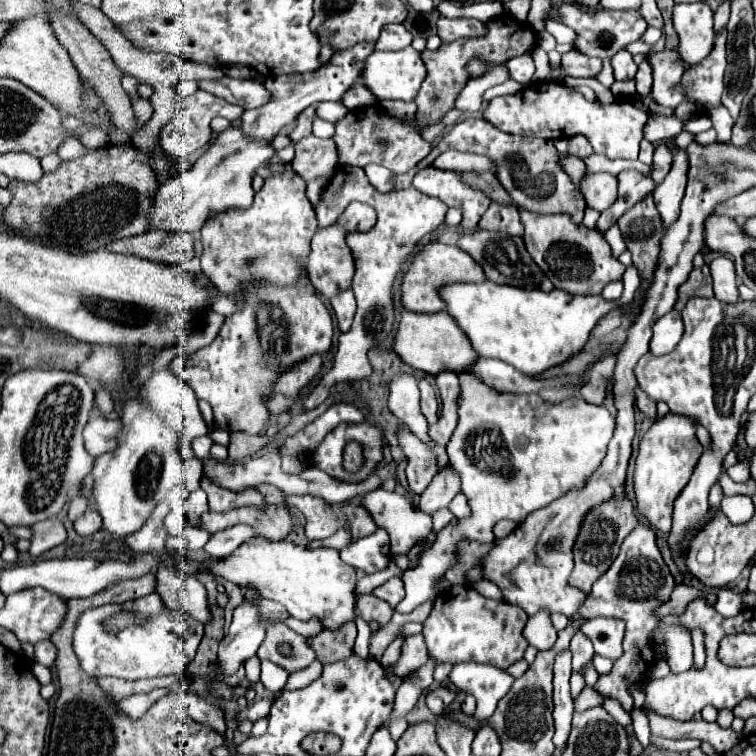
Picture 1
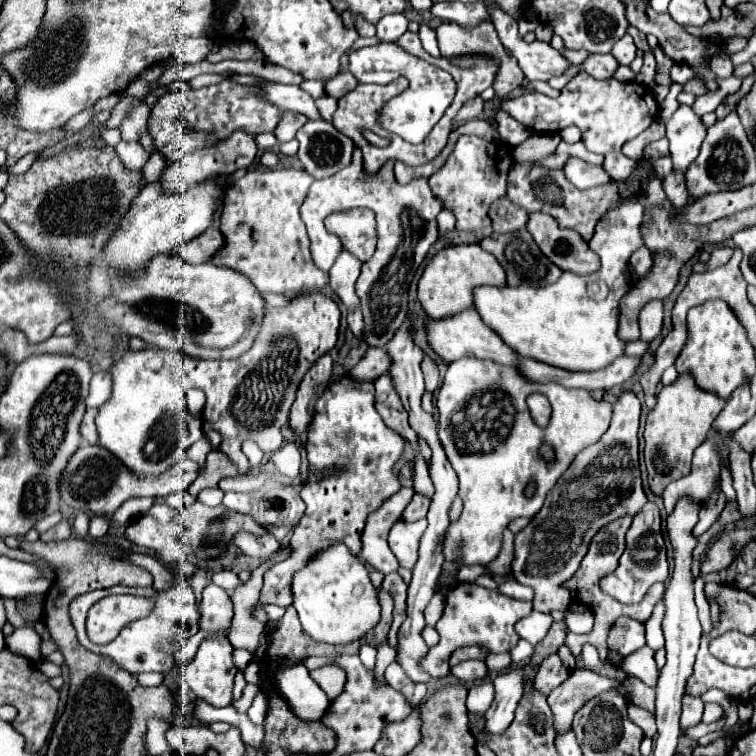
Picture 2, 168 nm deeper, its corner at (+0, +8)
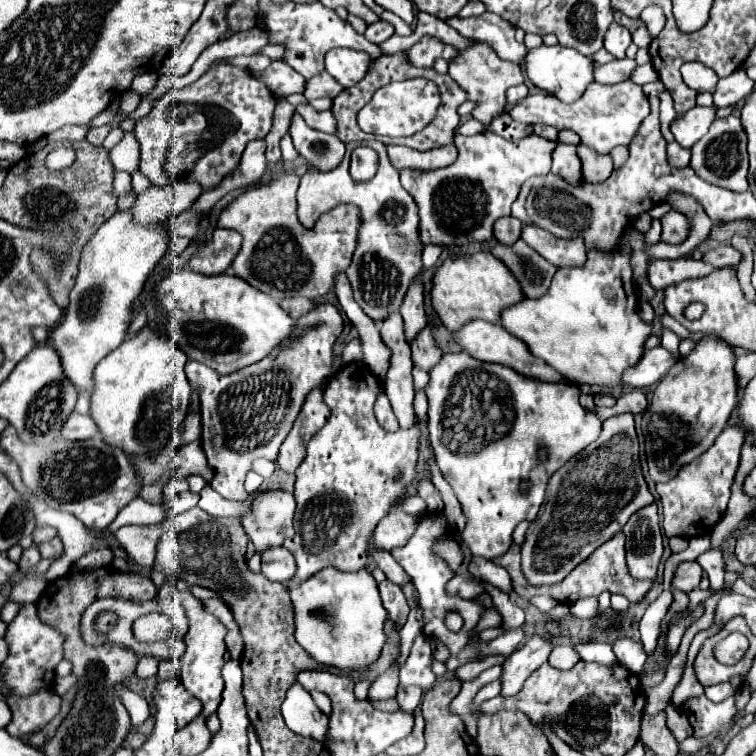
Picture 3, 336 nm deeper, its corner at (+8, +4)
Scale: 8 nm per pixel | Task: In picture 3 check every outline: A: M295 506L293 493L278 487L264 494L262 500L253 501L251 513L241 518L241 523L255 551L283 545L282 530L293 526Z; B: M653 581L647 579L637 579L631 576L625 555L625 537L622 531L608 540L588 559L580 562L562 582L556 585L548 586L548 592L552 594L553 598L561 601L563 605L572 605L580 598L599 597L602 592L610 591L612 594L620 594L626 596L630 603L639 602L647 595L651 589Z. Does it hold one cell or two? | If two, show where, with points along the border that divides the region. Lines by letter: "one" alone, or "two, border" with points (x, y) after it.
A: one
B: one

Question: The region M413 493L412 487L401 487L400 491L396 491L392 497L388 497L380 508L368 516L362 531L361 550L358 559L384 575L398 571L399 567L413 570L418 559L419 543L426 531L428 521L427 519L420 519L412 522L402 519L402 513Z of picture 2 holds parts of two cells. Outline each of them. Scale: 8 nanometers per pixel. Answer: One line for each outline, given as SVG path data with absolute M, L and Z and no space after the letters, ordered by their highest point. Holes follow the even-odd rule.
M401 487L400 491L388 497L380 508L368 516L362 531L358 559L384 575L399 569L398 559L390 549L387 538L392 526L402 517L413 493L412 487Z
M402 517L392 526L387 541L398 559L399 567L413 570L418 559L419 543L427 526L427 519L412 522Z

